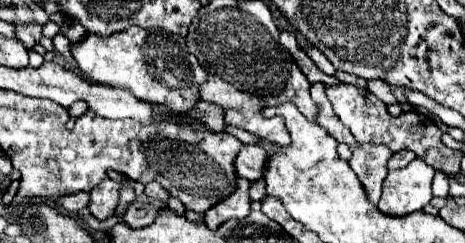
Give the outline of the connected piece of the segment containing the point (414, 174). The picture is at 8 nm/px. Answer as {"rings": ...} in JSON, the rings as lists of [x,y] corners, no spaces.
{"rings":[[[414,158],[408,166],[404,166],[400,170],[392,170],[384,180],[384,192],[378,202],[380,212],[390,214],[390,216],[406,216],[406,214],[422,210],[432,200],[430,186],[432,186],[434,172],[436,170],[432,166],[426,166],[426,162],[420,162],[418,158]]]}

